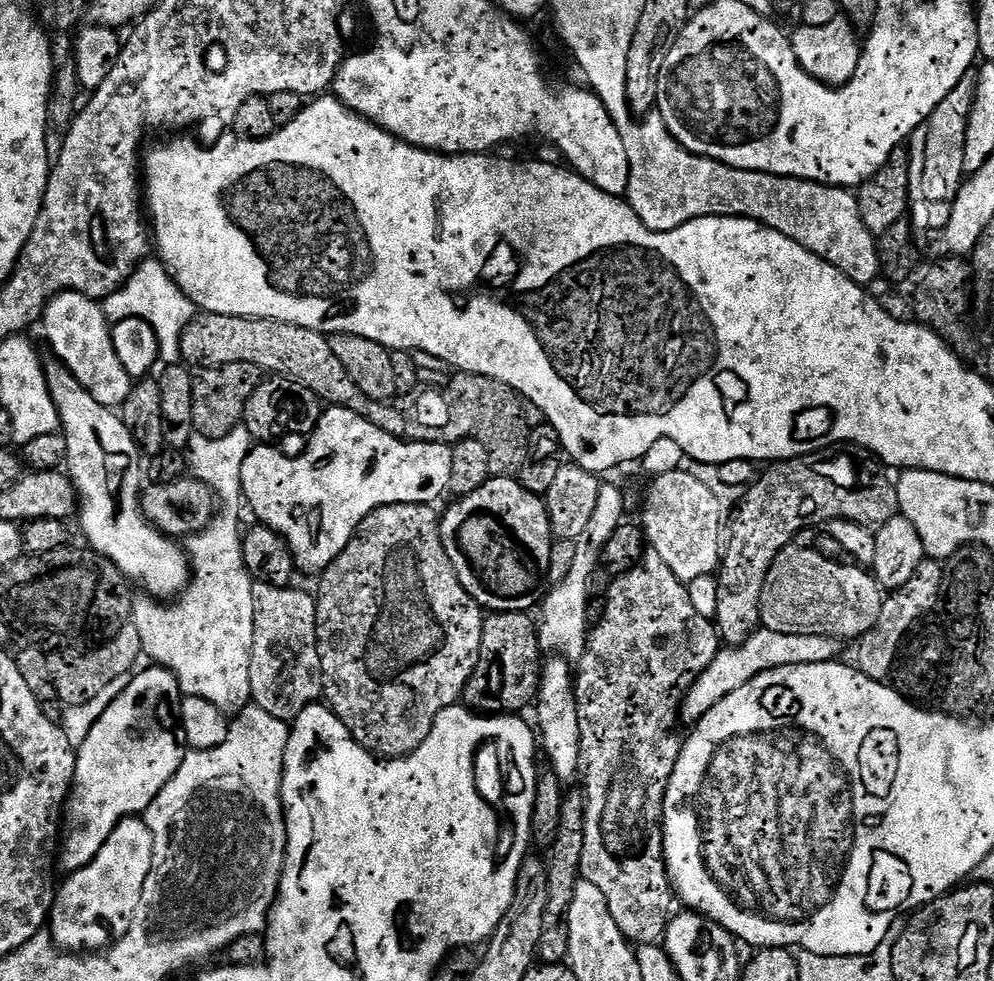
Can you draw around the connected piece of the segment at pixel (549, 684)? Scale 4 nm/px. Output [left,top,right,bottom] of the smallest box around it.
[534,658,580,782]

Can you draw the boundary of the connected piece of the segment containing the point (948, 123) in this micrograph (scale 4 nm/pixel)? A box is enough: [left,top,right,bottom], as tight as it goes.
[906,71,976,233]

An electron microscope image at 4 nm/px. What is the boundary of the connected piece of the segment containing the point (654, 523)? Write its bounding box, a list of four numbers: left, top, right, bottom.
[642,471,722,581]

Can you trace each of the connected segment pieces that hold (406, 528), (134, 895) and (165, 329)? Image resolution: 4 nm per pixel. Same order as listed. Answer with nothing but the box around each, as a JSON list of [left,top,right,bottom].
[[315,504,485,758],[50,818,154,954],[102,258,198,365]]

